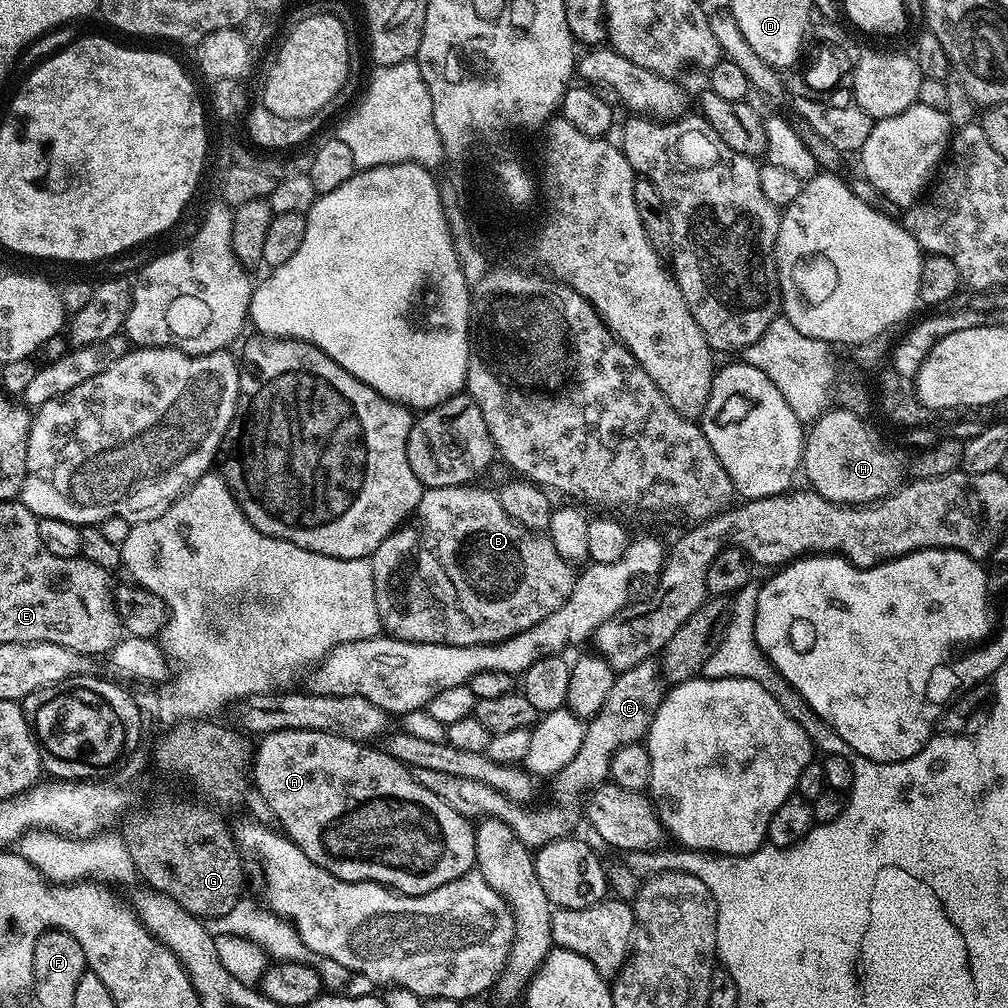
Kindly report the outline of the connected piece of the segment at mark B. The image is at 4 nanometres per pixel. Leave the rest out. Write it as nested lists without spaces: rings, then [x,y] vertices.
[[[459,484],[449,488],[425,488],[424,493],[420,495],[420,501],[410,522],[389,534],[372,553],[370,559],[374,574],[374,594],[380,615],[380,626],[392,639],[405,640],[415,644],[445,644],[446,646],[498,644],[501,640],[508,640],[519,632],[530,630],[532,626],[542,622],[550,614],[554,614],[554,610],[558,610],[558,606],[562,606],[562,602],[566,602],[566,598],[570,598],[570,590],[574,586],[577,573],[574,571],[573,565],[564,560],[562,554],[558,554],[558,550],[549,536],[544,532],[535,532],[514,522],[514,518],[510,518],[502,510],[495,491],[489,490],[487,492],[484,488],[476,487],[480,486]]]

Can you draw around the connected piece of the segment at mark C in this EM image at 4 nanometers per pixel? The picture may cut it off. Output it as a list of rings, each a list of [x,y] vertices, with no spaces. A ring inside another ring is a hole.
[[[655,659],[638,662],[638,666],[617,675],[614,686],[610,686],[610,695],[607,696],[606,702],[602,702],[602,710],[598,710],[598,714],[587,721],[584,741],[578,754],[574,754],[572,761],[562,766],[562,770],[556,773],[551,781],[560,808],[548,808],[545,812],[528,812],[532,810],[513,804],[490,786],[474,782],[470,778],[454,778],[454,774],[441,774],[439,770],[416,767],[411,769],[412,777],[466,817],[491,818],[506,822],[526,847],[535,850],[571,833],[568,831],[576,820],[576,803],[579,800],[581,803],[582,793],[597,788],[609,779],[608,767],[614,752],[627,744],[639,744],[647,737],[648,727],[654,722],[658,706],[663,702],[665,695],[666,681]]]

